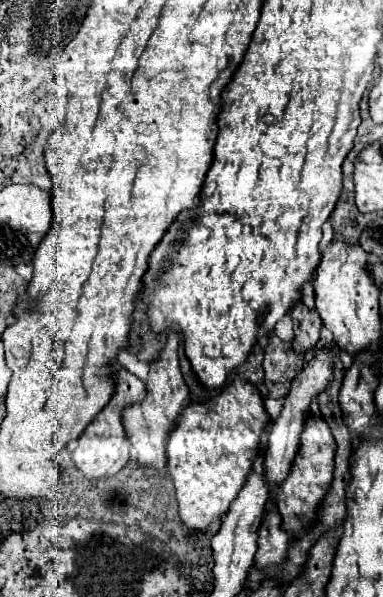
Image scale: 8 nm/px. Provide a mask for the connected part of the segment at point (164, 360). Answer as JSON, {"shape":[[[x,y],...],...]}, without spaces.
{"shape":[[[171,331],[167,335],[167,343],[165,343],[161,355],[157,357],[157,361],[151,363],[151,371],[149,371],[147,381],[145,381],[145,385],[147,385],[145,399],[139,401],[139,403],[131,403],[123,411],[125,431],[127,431],[127,437],[131,441],[133,453],[139,457],[139,463],[151,465],[151,467],[155,467],[163,473],[165,473],[165,443],[167,443],[167,437],[169,437],[171,429],[175,427],[179,411],[187,405],[187,399],[189,399],[189,389],[183,381],[181,371],[179,371],[177,343],[179,343],[179,337],[177,337],[175,331]]]}

